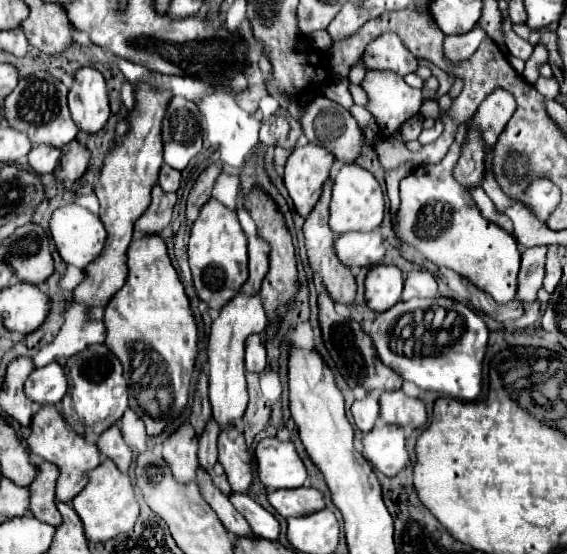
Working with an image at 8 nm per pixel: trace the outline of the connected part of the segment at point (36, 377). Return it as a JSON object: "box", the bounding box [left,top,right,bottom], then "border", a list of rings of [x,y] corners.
{"box":[24,362,68,406],"border":[[[50,362],[48,366],[36,368],[24,384],[26,396],[30,396],[30,400],[40,406],[58,404],[66,394],[66,388],[68,388],[68,382],[58,362]]]}

